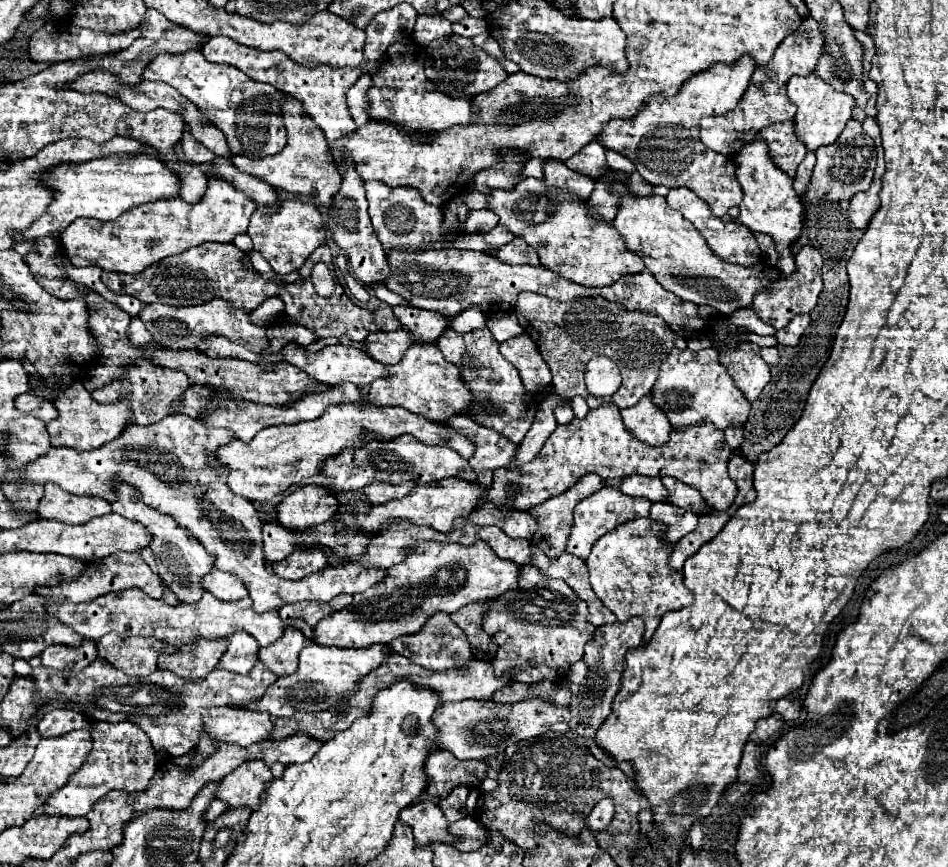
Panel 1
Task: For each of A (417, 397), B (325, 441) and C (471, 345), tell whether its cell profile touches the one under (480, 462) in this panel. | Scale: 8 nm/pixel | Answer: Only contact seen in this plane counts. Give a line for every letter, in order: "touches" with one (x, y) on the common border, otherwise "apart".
A: touches (451, 417)
B: touches (460, 434)
C: touches (492, 429)

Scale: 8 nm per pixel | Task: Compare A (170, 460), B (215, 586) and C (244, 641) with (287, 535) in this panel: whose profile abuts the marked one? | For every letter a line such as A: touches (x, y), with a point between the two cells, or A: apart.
A: touches (262, 545)
B: apart
C: apart

